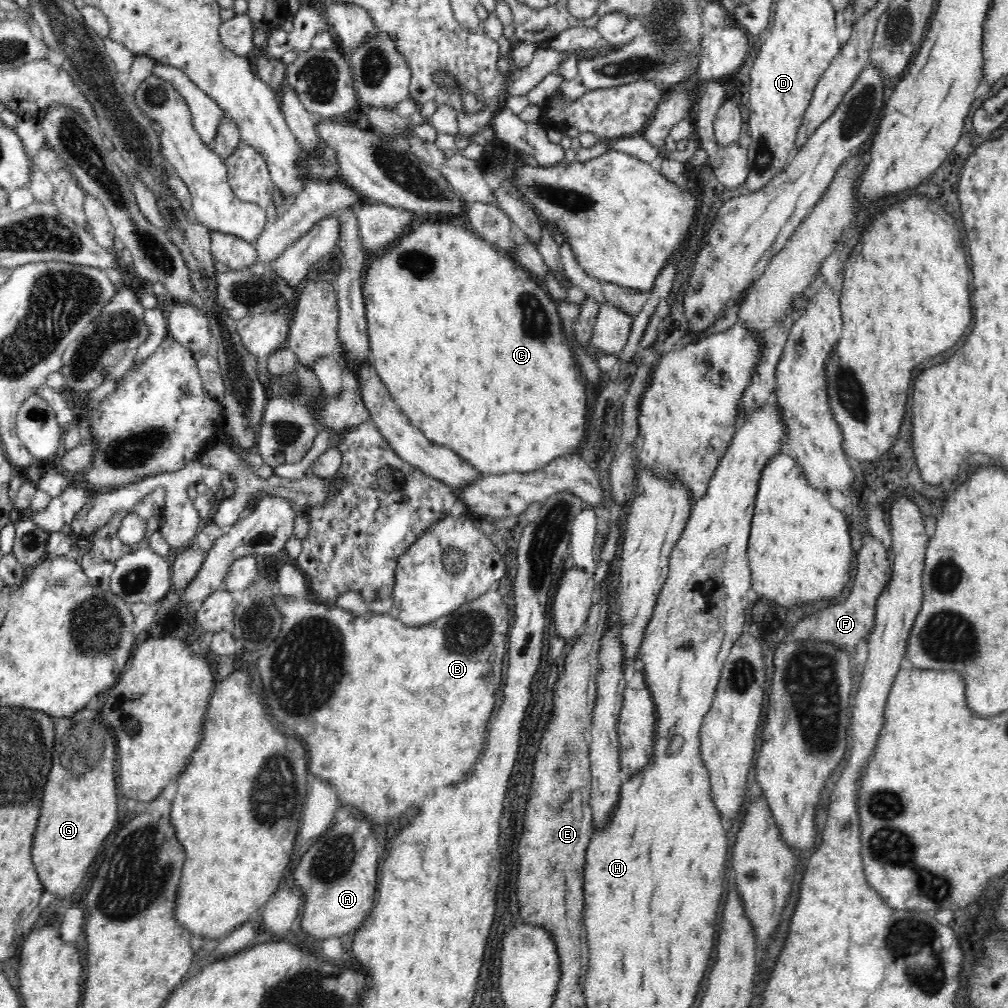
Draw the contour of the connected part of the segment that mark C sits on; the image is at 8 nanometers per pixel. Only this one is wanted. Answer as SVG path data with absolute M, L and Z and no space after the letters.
M441 220L422 222L422 226L418 226L418 228L412 230L410 234L400 236L399 240L396 240L396 244L388 248L386 252L378 255L378 258L374 258L374 260L368 262L368 270L364 270L363 287L361 290L363 290L367 333L370 339L370 354L368 357L370 363L374 365L374 369L376 369L377 375L381 378L381 382L385 384L385 387L389 390L389 395L395 400L400 410L411 420L413 425L416 425L416 428L419 428L420 431L423 432L423 435L427 437L429 441L434 441L436 444L448 447L448 449L454 451L462 461L468 463L468 465L472 465L480 475L534 472L535 470L544 468L549 462L552 462L554 458L558 458L558 456L564 456L564 454L572 455L572 452L580 447L584 436L584 428L586 428L586 392L584 391L586 386L584 385L584 380L582 380L582 374L580 374L580 366L575 358L570 339L563 330L557 303L554 299L550 299L548 291L542 290L542 286L538 286L538 282L532 282L532 280L530 280L530 272L516 262L514 258L511 256L506 258L506 253L500 251L500 249L492 243L482 239L465 225L445 226L445 222Z

